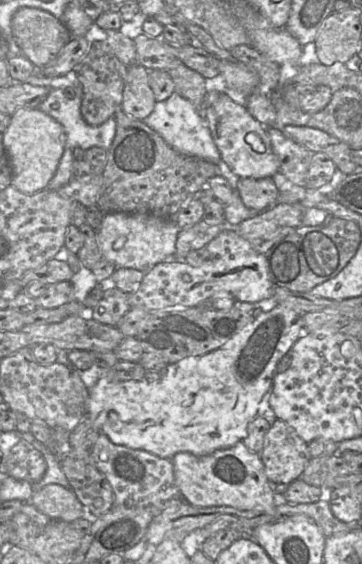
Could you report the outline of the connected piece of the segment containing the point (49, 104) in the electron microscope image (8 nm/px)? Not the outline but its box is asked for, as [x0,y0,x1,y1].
[38,71,116,150]

